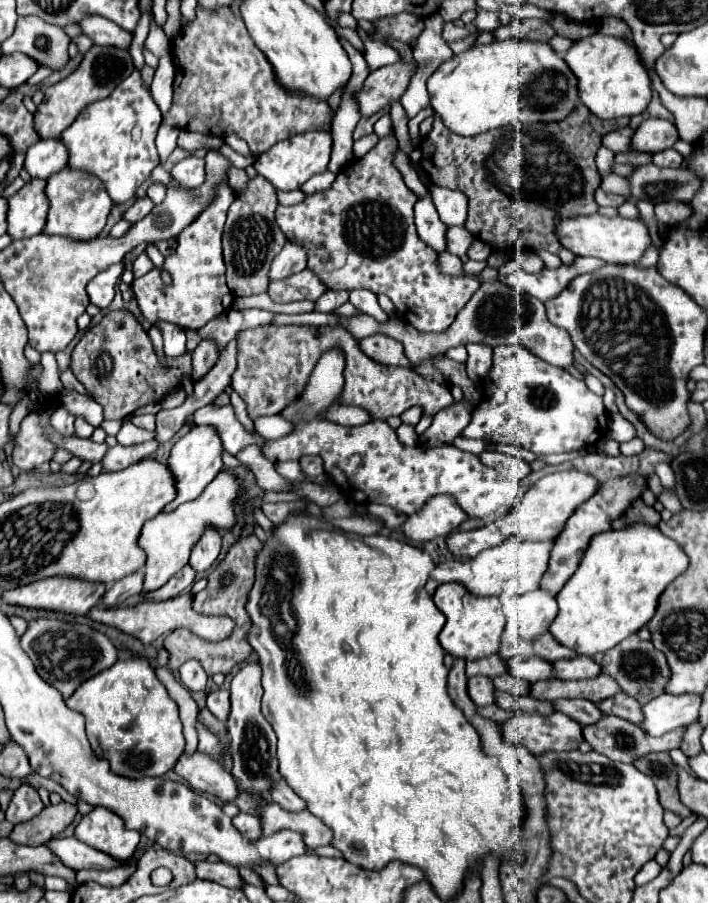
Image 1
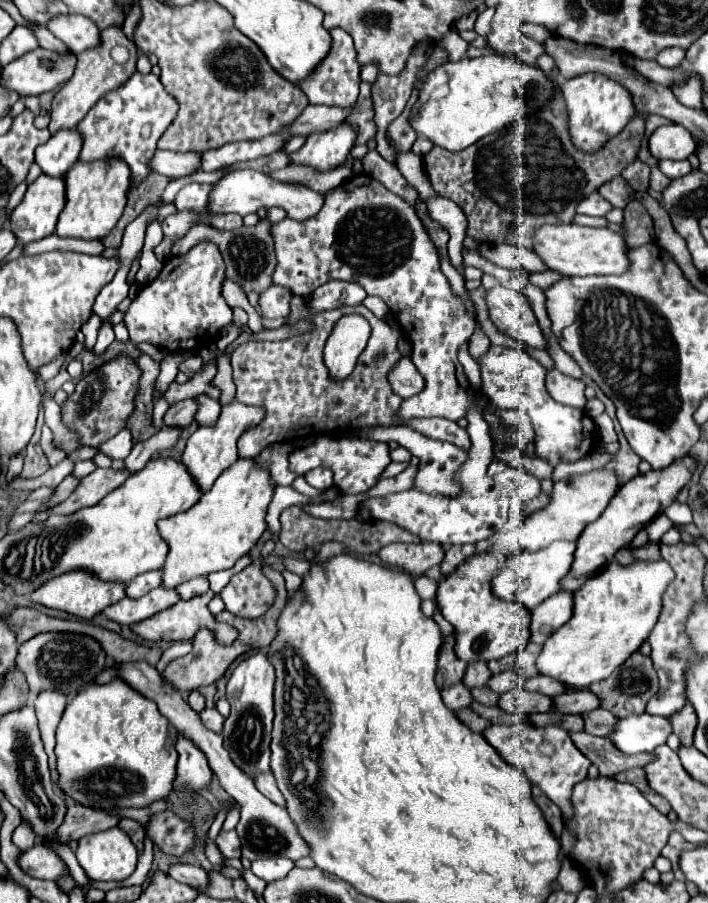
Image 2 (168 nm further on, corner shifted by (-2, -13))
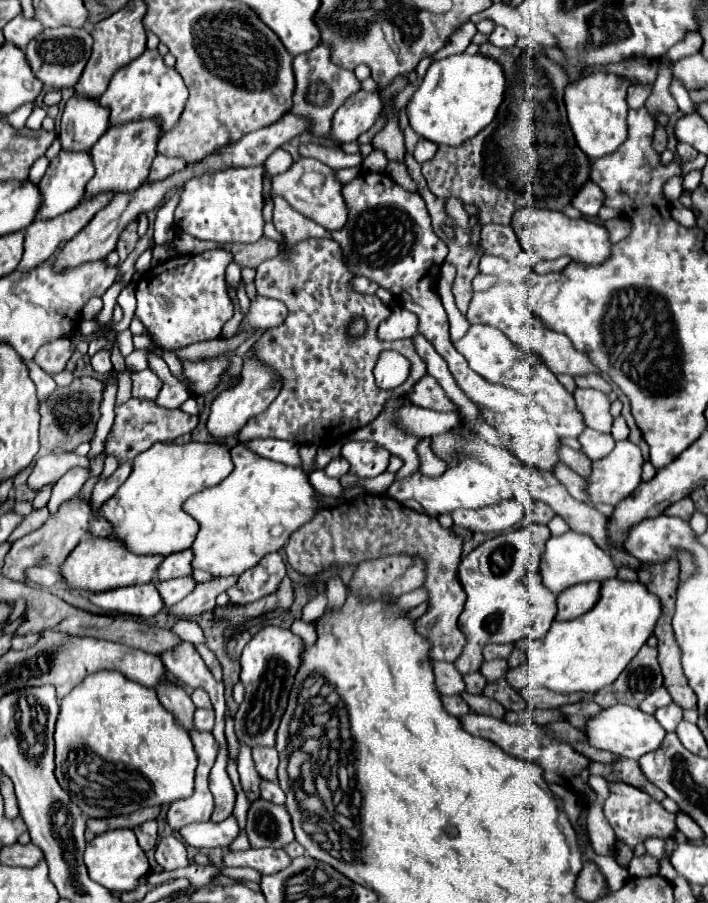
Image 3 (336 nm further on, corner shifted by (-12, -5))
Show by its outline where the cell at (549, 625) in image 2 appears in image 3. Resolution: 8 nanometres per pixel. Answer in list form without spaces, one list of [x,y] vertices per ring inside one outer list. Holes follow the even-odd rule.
[[[600,582],[576,584],[576,588],[566,588],[556,596],[556,606],[558,606],[556,620],[564,622],[588,612],[596,604],[598,592],[600,592]]]

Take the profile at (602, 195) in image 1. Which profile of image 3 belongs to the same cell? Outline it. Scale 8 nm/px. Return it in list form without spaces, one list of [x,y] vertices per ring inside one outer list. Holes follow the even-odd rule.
[[[586,182],[584,188],[574,196],[572,206],[576,210],[580,210],[582,214],[586,214],[586,216],[596,216],[598,210],[604,206],[604,192],[602,192],[602,188],[598,184]]]

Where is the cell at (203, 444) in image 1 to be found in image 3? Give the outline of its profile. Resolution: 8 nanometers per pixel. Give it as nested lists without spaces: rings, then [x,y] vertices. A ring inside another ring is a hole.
[[[244,354],[244,366],[242,366],[242,382],[230,390],[224,390],[220,392],[212,406],[210,406],[210,416],[208,416],[208,432],[210,436],[216,440],[216,442],[224,442],[226,438],[232,438],[232,436],[238,436],[240,430],[246,426],[246,422],[258,414],[262,414],[270,404],[272,400],[278,396],[280,392],[280,378],[270,372],[270,368],[262,366],[256,358],[252,358],[250,354]]]

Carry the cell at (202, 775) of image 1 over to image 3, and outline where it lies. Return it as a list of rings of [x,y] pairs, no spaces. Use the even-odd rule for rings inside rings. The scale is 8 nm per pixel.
[[[172,682],[168,684],[160,684],[156,688],[160,702],[164,704],[164,708],[168,708],[176,722],[186,730],[186,732],[194,732],[196,728],[192,728],[192,714],[196,712],[196,706],[192,704],[188,692],[182,686],[174,686]]]

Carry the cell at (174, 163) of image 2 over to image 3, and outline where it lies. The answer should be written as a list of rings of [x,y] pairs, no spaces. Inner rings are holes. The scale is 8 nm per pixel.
[[[156,154],[154,162],[152,162],[152,168],[150,168],[150,178],[148,180],[162,180],[162,178],[182,170],[184,166],[186,166],[184,160],[172,160],[172,156]]]

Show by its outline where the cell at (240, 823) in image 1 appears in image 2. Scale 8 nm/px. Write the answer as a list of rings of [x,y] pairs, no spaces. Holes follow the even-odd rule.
[[[220,830],[216,844],[226,858],[240,858],[240,840],[238,840],[238,834],[234,830],[230,830],[230,832]]]

